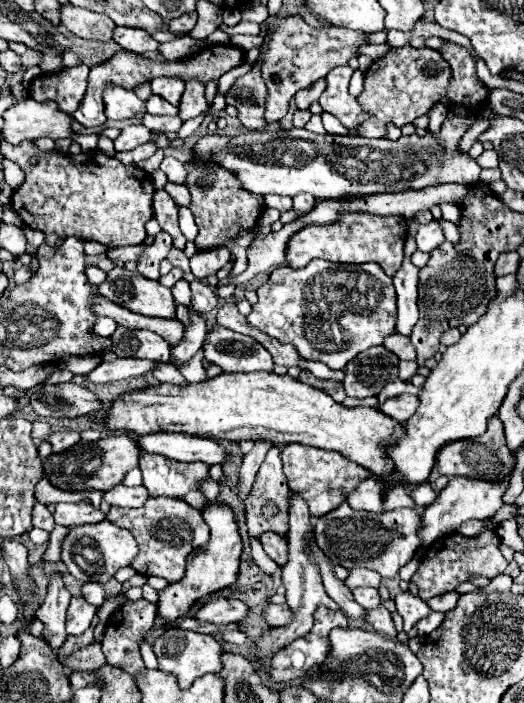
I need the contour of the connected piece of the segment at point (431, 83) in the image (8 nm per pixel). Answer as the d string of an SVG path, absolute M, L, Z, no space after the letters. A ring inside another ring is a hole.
M412 46L392 48L388 56L376 60L366 72L364 90L360 92L358 100L362 108L372 114L372 118L364 122L356 130L356 134L378 138L378 136L386 136L384 124L388 120L394 122L398 128L408 122L414 122L418 116L426 114L436 102L444 98L450 78L452 78L450 64L442 58L438 50L412 48Z

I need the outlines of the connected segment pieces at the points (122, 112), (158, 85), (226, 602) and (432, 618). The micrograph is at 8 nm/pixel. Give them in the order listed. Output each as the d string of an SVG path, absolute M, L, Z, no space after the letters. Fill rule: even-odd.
M112 86L104 92L106 118L108 120L126 120L144 112L144 100L140 100L134 92Z
M154 78L150 82L152 92L166 98L170 104L178 106L182 94L184 94L184 82L180 78Z
M210 598L196 614L200 622L214 622L214 624L234 624L248 616L248 604L242 600L232 598Z
M430 612L430 616L422 618L418 622L418 636L422 636L422 634L428 636L430 632L434 632L440 626L440 620L444 620L444 616L446 614L442 614L442 612Z

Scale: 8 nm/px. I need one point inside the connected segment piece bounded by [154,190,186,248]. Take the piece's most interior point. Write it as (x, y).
(165, 210)

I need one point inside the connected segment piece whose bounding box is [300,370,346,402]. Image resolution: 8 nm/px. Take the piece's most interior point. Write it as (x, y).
(331, 387)

